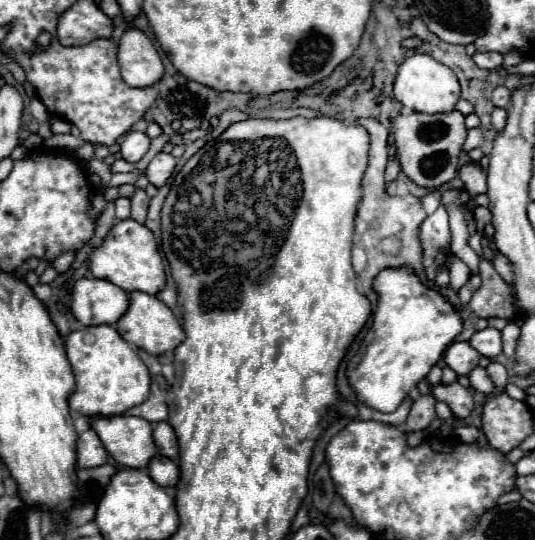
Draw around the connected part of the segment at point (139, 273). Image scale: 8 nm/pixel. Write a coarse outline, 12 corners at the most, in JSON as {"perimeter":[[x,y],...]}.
{"perimeter":[[132,218],[90,256],[94,278],[126,292],[166,284],[154,234]]}

